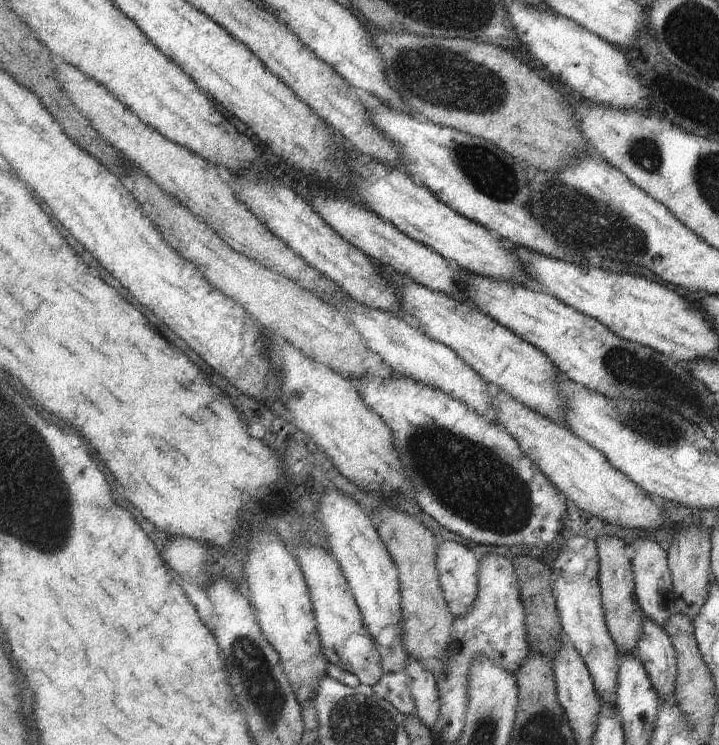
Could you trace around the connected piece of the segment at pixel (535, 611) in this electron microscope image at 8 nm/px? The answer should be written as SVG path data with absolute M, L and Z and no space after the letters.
M519 558L519 560L515 560L515 568L521 577L520 591L524 609L526 610L526 625L528 626L528 641L531 650L547 658L554 659L560 651L559 647L562 646L562 640L565 638L564 626L554 588L555 572L553 572L553 569L545 566L543 562L533 560L533 558Z

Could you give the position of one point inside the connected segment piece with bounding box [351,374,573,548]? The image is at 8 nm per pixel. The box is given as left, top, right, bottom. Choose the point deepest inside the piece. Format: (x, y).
(490, 491)

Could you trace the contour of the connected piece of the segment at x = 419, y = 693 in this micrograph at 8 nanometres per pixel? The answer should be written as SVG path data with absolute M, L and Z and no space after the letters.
M411 654L408 675L411 678L409 684L412 695L416 700L417 715L428 727L433 728L438 721L442 705L436 676Z

